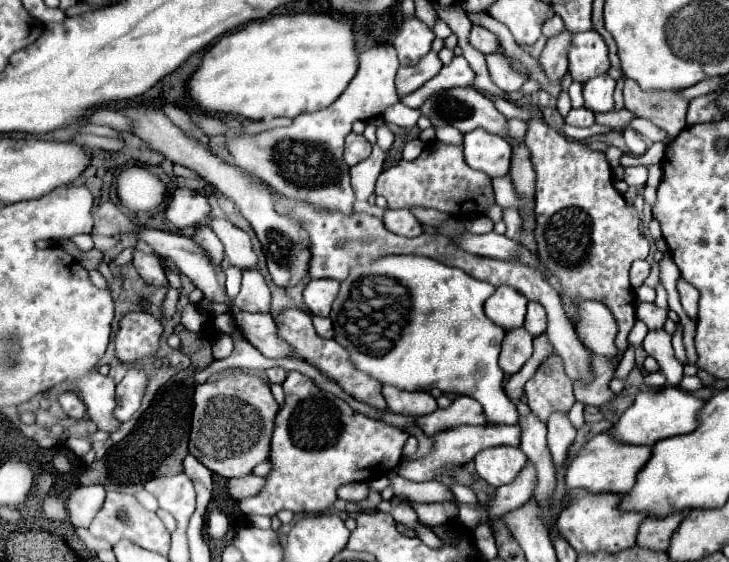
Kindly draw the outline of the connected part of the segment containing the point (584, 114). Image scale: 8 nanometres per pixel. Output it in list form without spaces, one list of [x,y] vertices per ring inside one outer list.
[[[586,108],[570,110],[570,114],[566,116],[566,122],[572,124],[572,126],[592,126],[594,124],[594,114]]]

